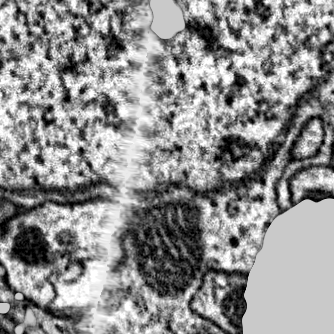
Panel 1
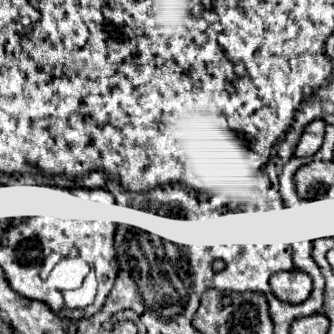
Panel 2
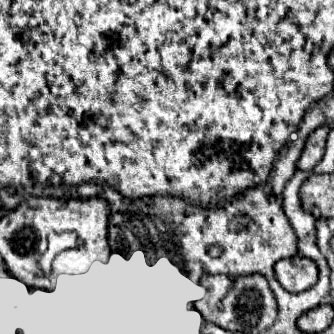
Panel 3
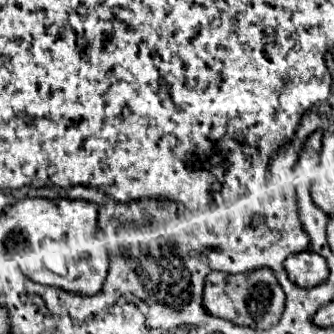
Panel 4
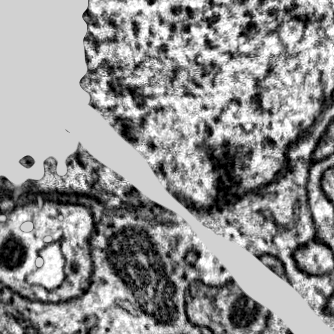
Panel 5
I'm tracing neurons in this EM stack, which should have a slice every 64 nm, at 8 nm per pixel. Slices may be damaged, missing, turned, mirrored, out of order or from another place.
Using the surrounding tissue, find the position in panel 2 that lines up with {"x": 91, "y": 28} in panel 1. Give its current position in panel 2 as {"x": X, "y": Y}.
{"x": 92, "y": 14}

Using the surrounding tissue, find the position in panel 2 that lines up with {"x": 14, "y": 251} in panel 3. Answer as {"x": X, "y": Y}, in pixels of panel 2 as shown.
{"x": 14, "y": 262}

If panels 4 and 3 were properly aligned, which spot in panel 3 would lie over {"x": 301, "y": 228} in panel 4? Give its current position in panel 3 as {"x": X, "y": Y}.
{"x": 295, "y": 230}

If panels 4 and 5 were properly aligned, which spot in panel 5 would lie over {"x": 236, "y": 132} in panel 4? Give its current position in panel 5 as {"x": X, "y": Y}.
{"x": 255, "y": 116}

